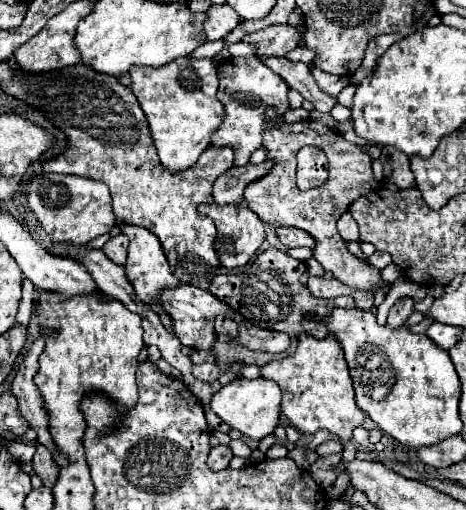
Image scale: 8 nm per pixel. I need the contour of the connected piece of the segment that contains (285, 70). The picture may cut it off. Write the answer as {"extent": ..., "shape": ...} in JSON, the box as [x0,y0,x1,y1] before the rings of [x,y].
{"extent":[261,57,339,129],"shape":[[[265,57],[265,59],[261,59],[261,61],[263,61],[271,71],[275,71],[277,75],[281,75],[291,89],[303,93],[303,97],[315,105],[317,111],[311,113],[313,119],[317,119],[319,123],[323,123],[323,125],[327,125],[327,127],[333,127],[333,129],[339,127],[339,123],[329,115],[329,111],[331,111],[339,101],[337,101],[337,97],[331,97],[331,95],[327,95],[327,93],[323,93],[323,91],[319,89],[319,85],[315,83],[315,79],[313,79],[313,75],[311,75],[311,71],[309,71],[309,65],[305,65],[305,63],[291,63],[291,61],[277,59],[277,57],[269,57],[269,59]]]}

